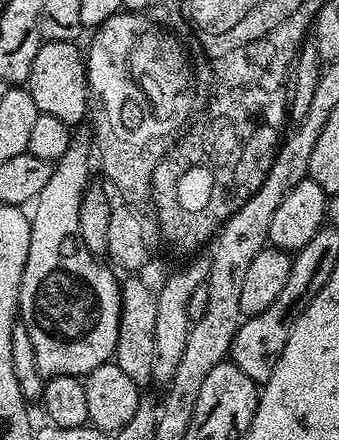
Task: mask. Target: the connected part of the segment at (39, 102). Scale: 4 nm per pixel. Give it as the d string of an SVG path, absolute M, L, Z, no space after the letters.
M46 42L35 52L35 64L31 64L27 89L31 100L35 100L38 112L55 116L71 128L85 118L89 110L91 89L86 74L86 55L77 42Z

